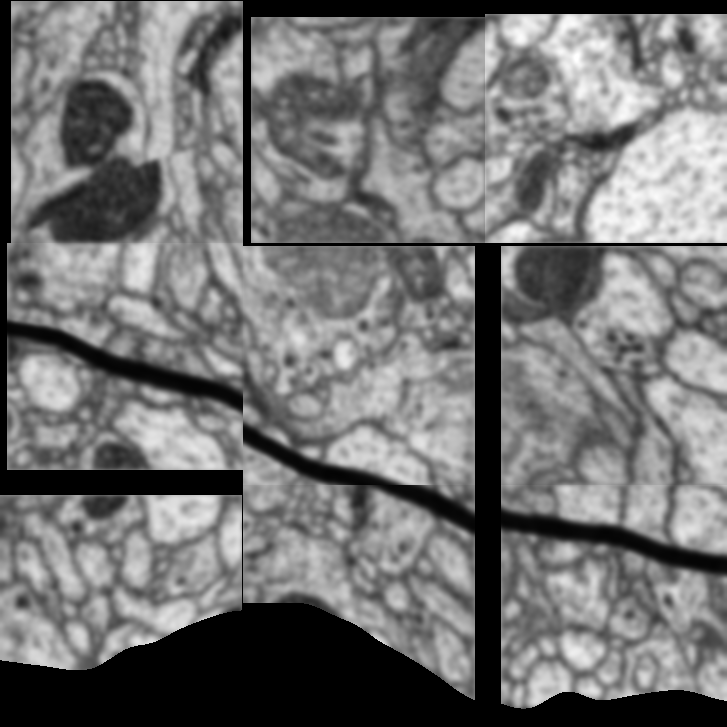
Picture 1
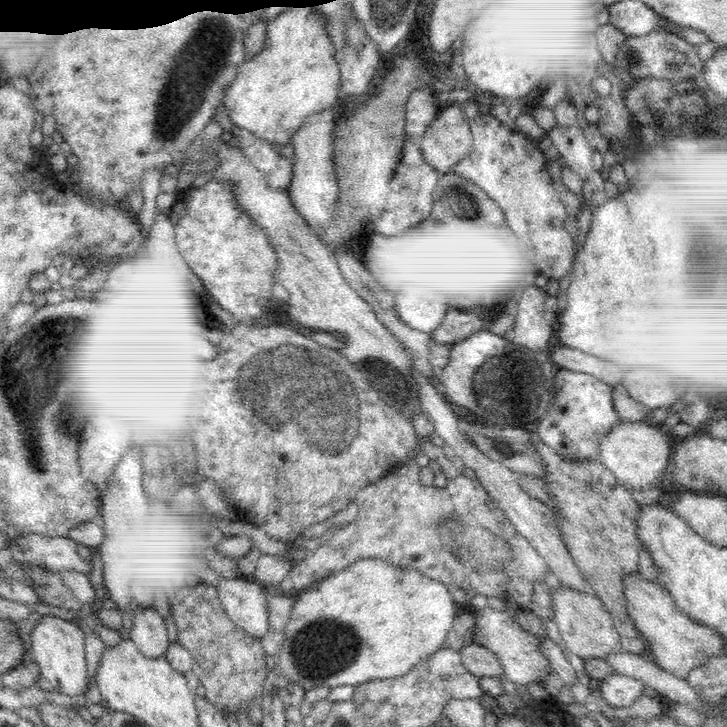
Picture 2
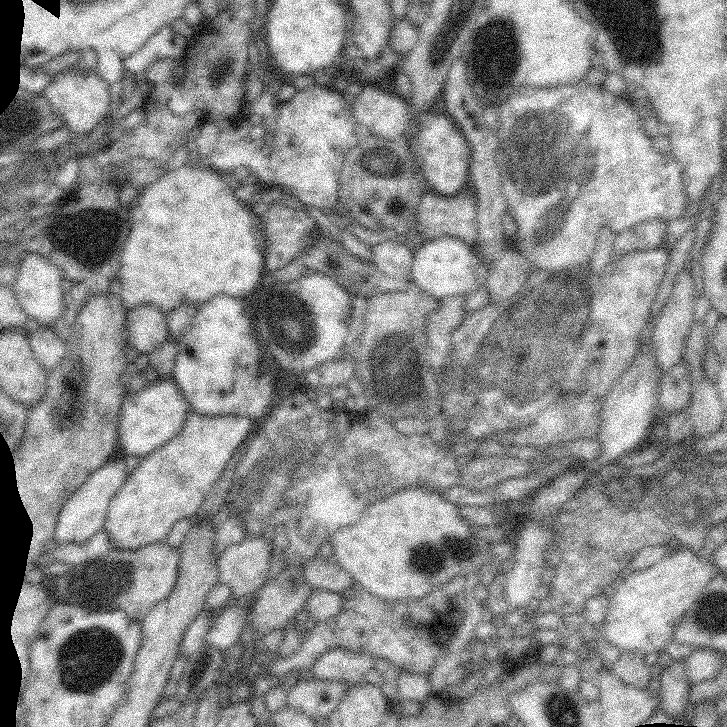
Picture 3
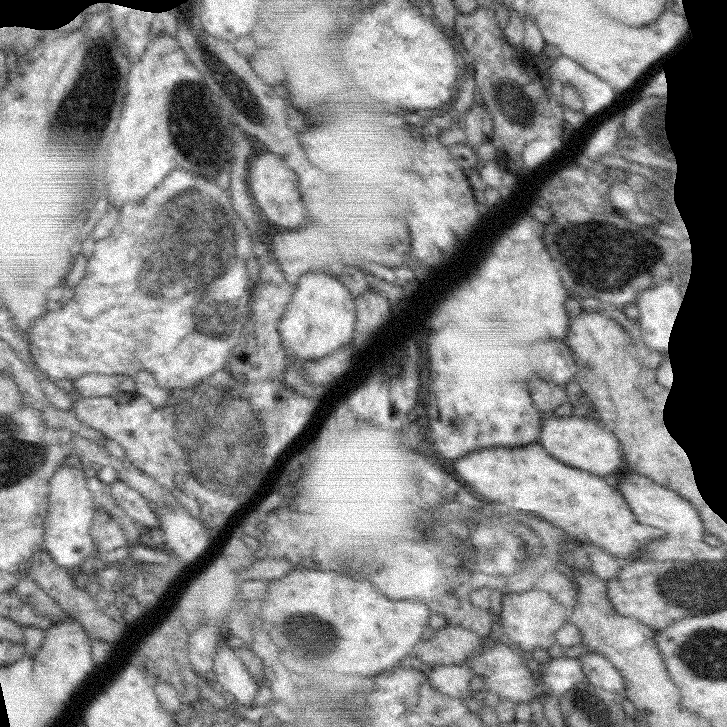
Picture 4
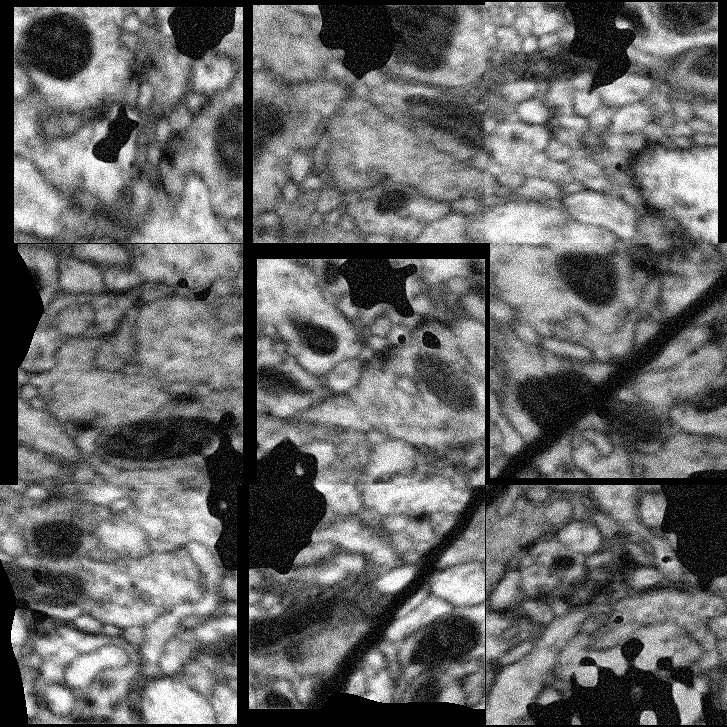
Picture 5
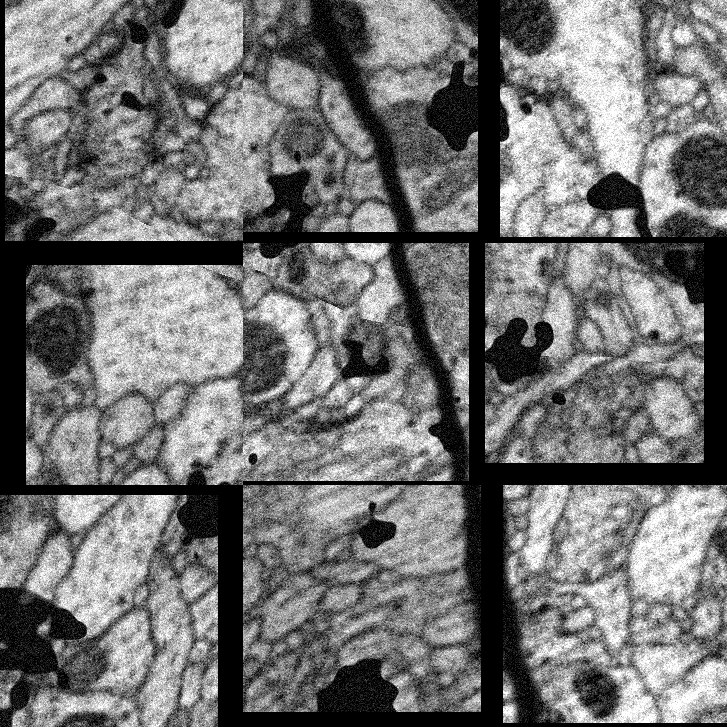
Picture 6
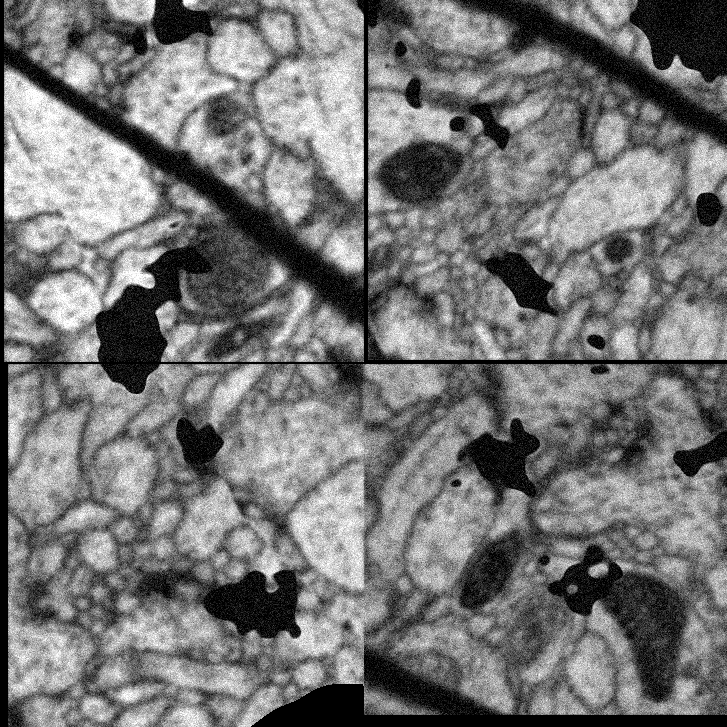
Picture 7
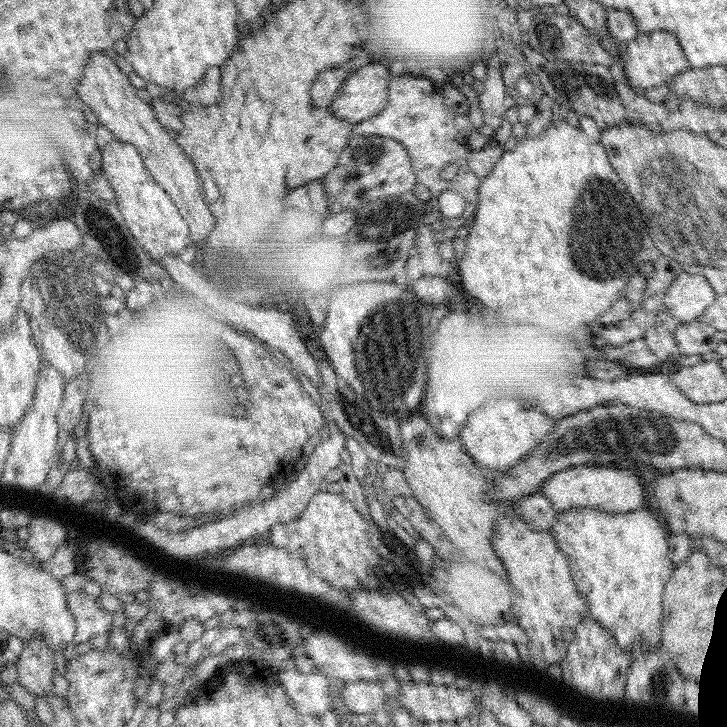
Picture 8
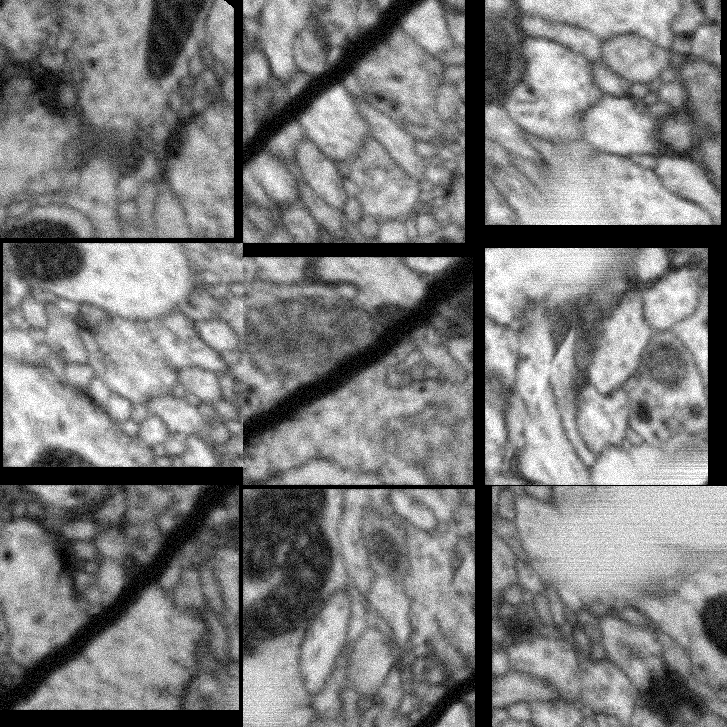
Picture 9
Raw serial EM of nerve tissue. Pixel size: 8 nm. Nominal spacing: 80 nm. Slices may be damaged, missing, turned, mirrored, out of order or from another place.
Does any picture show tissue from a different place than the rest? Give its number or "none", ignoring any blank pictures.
5

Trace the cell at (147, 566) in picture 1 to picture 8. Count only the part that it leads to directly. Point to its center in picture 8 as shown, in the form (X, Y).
(35, 669)

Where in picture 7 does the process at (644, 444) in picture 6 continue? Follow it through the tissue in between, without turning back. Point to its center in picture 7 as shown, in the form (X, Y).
(610, 135)

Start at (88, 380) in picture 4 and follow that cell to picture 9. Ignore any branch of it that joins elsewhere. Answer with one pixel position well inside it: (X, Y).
(420, 515)

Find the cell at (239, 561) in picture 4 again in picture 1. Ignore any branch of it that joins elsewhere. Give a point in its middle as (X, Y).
(300, 405)

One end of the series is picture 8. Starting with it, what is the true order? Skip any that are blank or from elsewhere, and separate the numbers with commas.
8, 7, 2, 9, 1, 6, 3, 4

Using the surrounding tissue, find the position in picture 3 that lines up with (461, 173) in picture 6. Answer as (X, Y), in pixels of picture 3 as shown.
(572, 190)

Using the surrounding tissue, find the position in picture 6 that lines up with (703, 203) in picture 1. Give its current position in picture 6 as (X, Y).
(118, 316)

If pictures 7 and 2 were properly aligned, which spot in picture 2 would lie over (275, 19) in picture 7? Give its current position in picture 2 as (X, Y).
(423, 103)

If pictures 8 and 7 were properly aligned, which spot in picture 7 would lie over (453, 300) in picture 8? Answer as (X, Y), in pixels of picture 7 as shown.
(159, 227)

